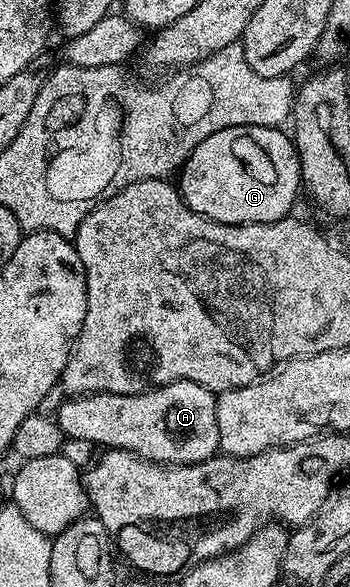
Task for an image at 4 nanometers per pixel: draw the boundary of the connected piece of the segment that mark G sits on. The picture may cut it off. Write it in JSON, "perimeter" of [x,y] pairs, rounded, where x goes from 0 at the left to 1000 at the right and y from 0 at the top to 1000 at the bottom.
{"perimeter":[[[660,215],[589,232],[509,291],[509,322],[529,348],[600,375],[660,385],[826,370],[863,305],[843,240],[811,225],[797,215]]]}

